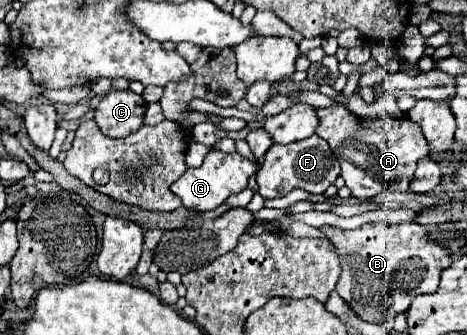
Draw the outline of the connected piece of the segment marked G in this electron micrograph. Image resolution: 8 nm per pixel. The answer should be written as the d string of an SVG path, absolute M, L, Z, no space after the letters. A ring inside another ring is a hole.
M210 150L200 168L188 168L174 184L172 192L182 200L182 206L194 212L206 212L218 208L228 196L242 192L248 186L248 178L258 170L256 162L242 158L240 154L222 154L220 150Z

